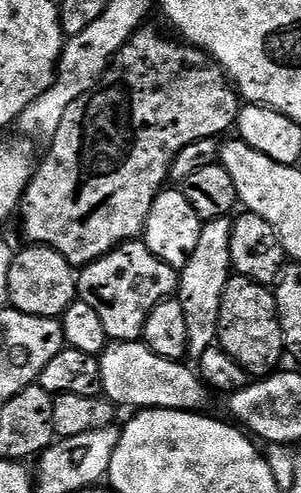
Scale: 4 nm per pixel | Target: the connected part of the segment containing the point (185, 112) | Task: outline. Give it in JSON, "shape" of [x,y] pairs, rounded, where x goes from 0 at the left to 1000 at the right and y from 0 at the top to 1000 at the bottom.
{"shape":[[[488,57],[458,59],[415,87],[415,95],[402,95],[402,103],[382,114],[365,140],[316,166],[306,178],[269,191],[243,209],[229,209],[216,233],[203,233],[203,258],[189,258],[183,276],[166,280],[169,304],[146,314],[133,335],[126,329],[103,367],[90,373],[90,385],[76,389],[76,400],[63,406],[56,440],[76,446],[76,473],[93,481],[86,487],[106,497],[146,497],[189,509],[189,517],[216,523],[239,542],[272,542],[309,533],[395,497],[412,497],[419,489],[472,483],[475,462],[495,444],[495,428],[508,420],[515,398],[545,381],[581,316],[628,290],[654,290],[684,278],[724,280],[728,270],[748,268],[764,254],[771,260],[794,243],[797,199],[761,170],[751,154],[724,138],[708,136],[708,126],[684,105],[595,79],[565,83],[561,77],[538,75],[522,61]]]}

